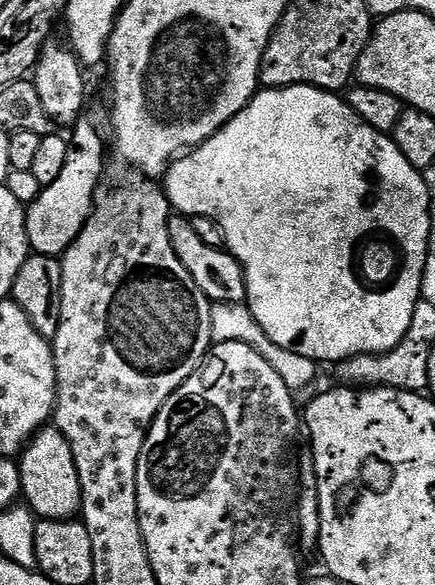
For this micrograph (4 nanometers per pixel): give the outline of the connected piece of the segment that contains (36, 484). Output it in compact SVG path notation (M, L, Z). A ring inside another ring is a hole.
M43 428L30 439L20 455L18 471L22 481L22 498L25 505L39 519L70 520L81 511L82 489L76 472L76 460L68 440L57 428Z

